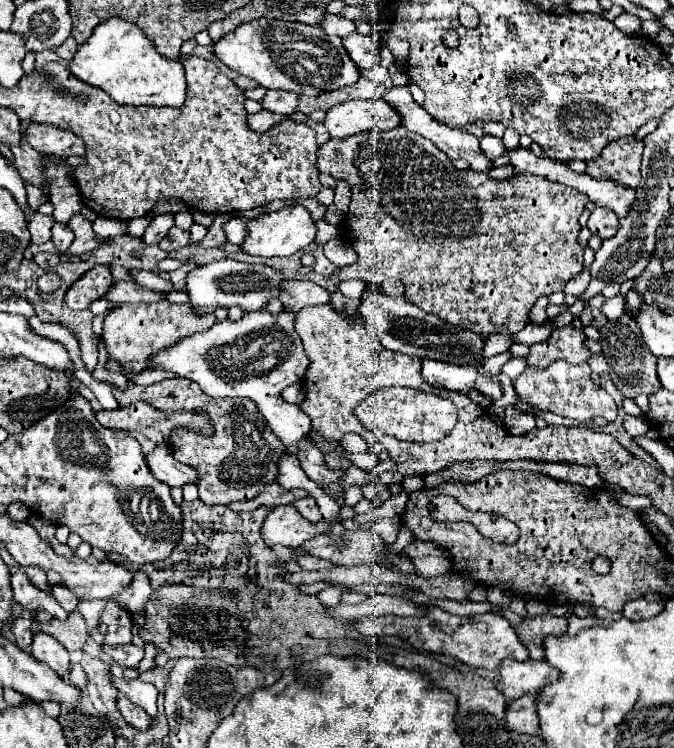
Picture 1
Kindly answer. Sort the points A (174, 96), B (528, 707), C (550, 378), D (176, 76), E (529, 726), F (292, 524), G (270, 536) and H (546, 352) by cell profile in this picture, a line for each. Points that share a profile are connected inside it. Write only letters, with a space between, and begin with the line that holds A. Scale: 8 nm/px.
A D
B E
C
F G
H

